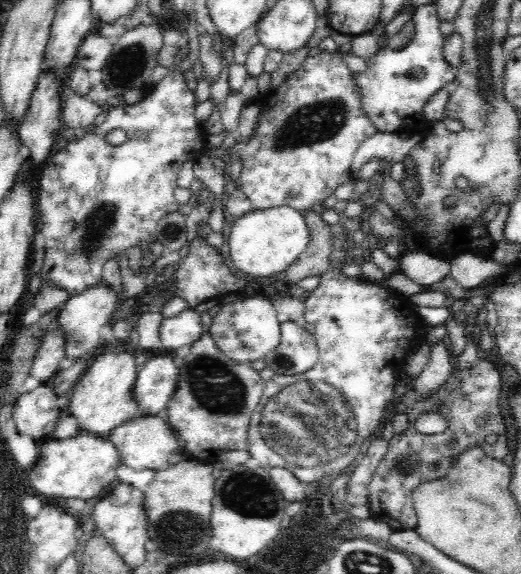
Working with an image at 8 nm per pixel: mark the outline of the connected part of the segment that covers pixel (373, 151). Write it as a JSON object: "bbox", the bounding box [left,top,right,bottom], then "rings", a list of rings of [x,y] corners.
{"bbox":[351,132,423,175],"rings":[[[380,132],[360,144],[352,158],[351,172],[356,175],[362,164],[372,158],[401,163],[411,148],[423,139],[420,132]]]}

